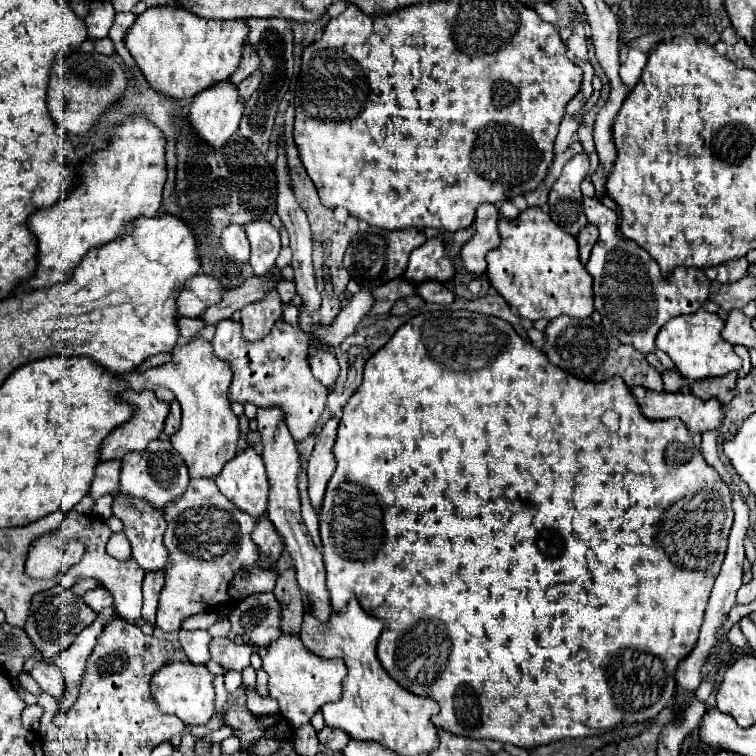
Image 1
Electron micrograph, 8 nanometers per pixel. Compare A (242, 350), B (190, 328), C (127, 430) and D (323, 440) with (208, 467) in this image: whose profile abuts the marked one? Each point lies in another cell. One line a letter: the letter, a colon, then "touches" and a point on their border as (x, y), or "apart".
A: touches (229, 366)
B: touches (188, 340)
C: touches (140, 391)
D: apart

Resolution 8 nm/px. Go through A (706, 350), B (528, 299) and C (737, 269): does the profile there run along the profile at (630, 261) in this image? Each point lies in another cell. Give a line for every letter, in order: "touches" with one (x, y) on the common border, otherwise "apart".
A: touches (666, 322)
B: touches (592, 286)
C: touches (708, 276)

